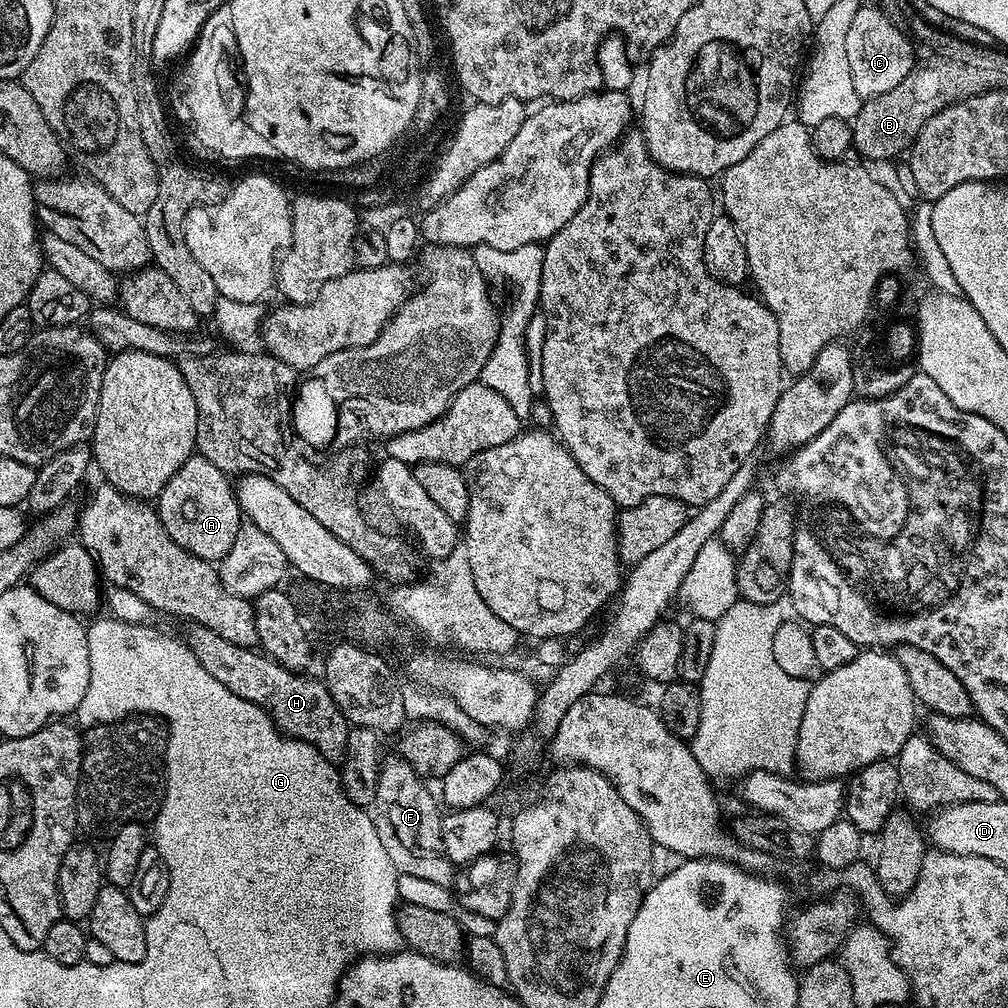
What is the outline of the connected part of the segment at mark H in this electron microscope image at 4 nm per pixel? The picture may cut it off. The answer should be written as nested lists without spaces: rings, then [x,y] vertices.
[[[192,622],[187,625],[187,628],[186,643],[188,648],[194,654],[194,658],[198,658],[198,662],[202,662],[202,666],[206,666],[206,670],[210,670],[210,678],[218,678],[218,682],[222,682],[222,686],[226,686],[226,690],[230,690],[234,694],[238,694],[240,698],[246,698],[263,708],[271,716],[272,723],[284,735],[314,746],[327,760],[336,762],[343,757],[348,750],[350,725],[342,714],[342,710],[338,710],[334,698],[330,698],[328,687],[324,683],[319,679],[311,680],[311,675],[286,670],[277,660],[256,648],[243,648],[234,642],[226,642],[226,638],[222,638],[222,634],[214,634],[214,630],[210,630],[206,626]]]

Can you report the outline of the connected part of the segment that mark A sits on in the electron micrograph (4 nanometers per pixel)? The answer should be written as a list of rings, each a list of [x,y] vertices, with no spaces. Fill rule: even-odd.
[[[199,454],[192,455],[178,470],[178,474],[166,482],[158,497],[158,511],[166,534],[170,534],[170,538],[174,538],[174,542],[178,542],[178,546],[190,554],[209,562],[219,562],[226,554],[230,554],[230,546],[234,546],[234,538],[238,538],[242,523],[240,503],[236,501],[236,489],[229,473],[218,470],[214,462]]]

